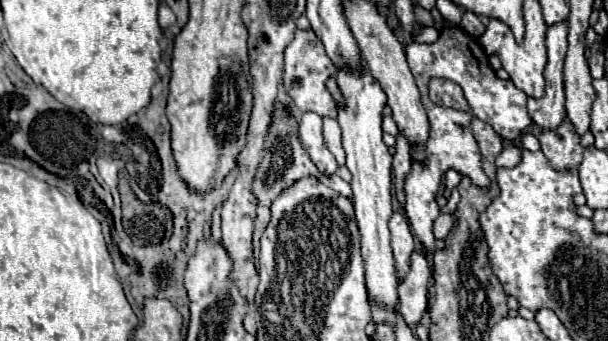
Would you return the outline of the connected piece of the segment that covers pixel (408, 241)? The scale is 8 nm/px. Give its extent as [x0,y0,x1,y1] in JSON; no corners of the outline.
[388,212,414,278]

